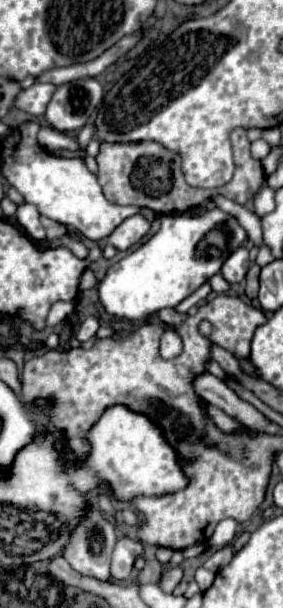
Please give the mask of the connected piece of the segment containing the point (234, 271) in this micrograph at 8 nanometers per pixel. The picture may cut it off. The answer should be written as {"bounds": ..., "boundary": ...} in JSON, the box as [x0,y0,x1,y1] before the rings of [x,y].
{"bounds":[221,246,249,284],"boundary":[[[245,246],[237,248],[237,250],[225,260],[225,264],[221,266],[221,274],[223,274],[223,278],[225,278],[229,284],[241,282],[241,280],[245,278],[247,270],[249,270],[249,252],[247,252]]]}

